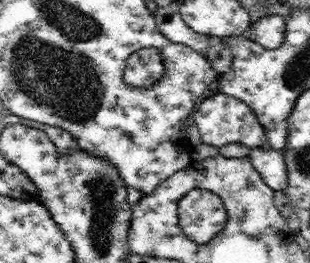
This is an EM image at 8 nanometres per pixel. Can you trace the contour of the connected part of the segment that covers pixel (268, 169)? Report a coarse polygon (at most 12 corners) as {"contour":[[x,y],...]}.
{"contour":[[265,146],[249,152],[263,181],[273,191],[287,189],[283,151]]}

